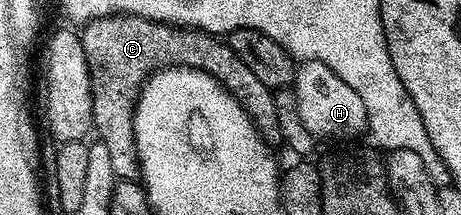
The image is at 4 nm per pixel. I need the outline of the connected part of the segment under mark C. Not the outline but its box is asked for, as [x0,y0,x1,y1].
[81,16,280,142]

